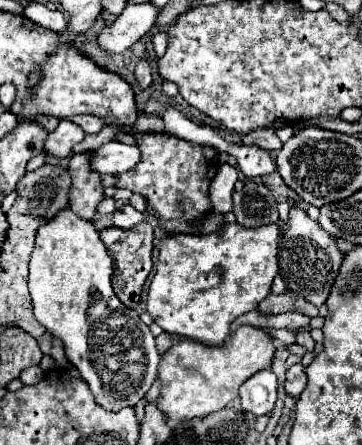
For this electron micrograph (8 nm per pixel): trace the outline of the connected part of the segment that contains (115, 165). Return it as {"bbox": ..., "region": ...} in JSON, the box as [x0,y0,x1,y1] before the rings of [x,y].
{"bbox":[89,141,141,175],"region":[[[109,141],[109,143],[101,145],[99,149],[91,151],[89,165],[91,165],[91,171],[95,171],[95,173],[119,175],[119,173],[133,169],[139,163],[139,157],[141,157],[141,153],[135,145]]]}

